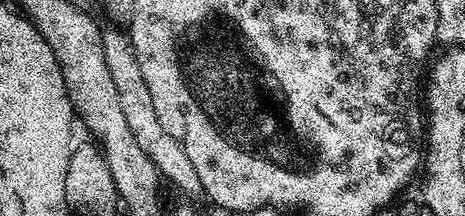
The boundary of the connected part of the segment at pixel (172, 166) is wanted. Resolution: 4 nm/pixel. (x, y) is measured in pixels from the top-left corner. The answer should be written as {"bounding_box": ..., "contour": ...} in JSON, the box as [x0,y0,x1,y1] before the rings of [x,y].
{"bounding_box":[102,28,200,192],"contour":[[[110,28],[102,30],[102,51],[105,54],[105,63],[108,64],[109,75],[113,77],[113,83],[116,84],[121,109],[124,112],[125,120],[128,121],[133,139],[137,140],[141,151],[144,151],[145,155],[149,155],[162,178],[166,180],[168,178],[173,184],[184,187],[187,191],[198,192],[200,179],[197,177],[196,171],[193,170],[189,157],[185,155],[179,141],[166,134],[166,130],[163,130],[162,124],[158,120],[153,98],[150,97],[149,87],[146,86],[141,67],[138,66],[130,36],[122,28]]]}

